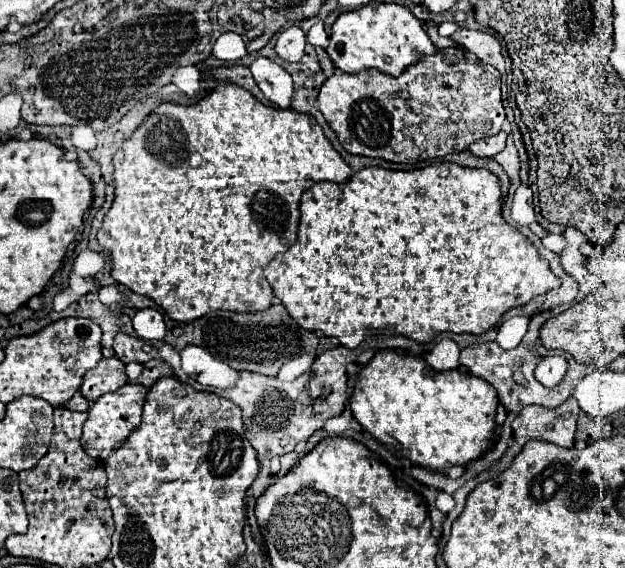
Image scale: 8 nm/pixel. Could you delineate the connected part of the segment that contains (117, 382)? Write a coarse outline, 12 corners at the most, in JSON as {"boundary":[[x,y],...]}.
{"boundary":[[117,357],[101,359],[83,377],[81,393],[95,403],[129,381]]}

